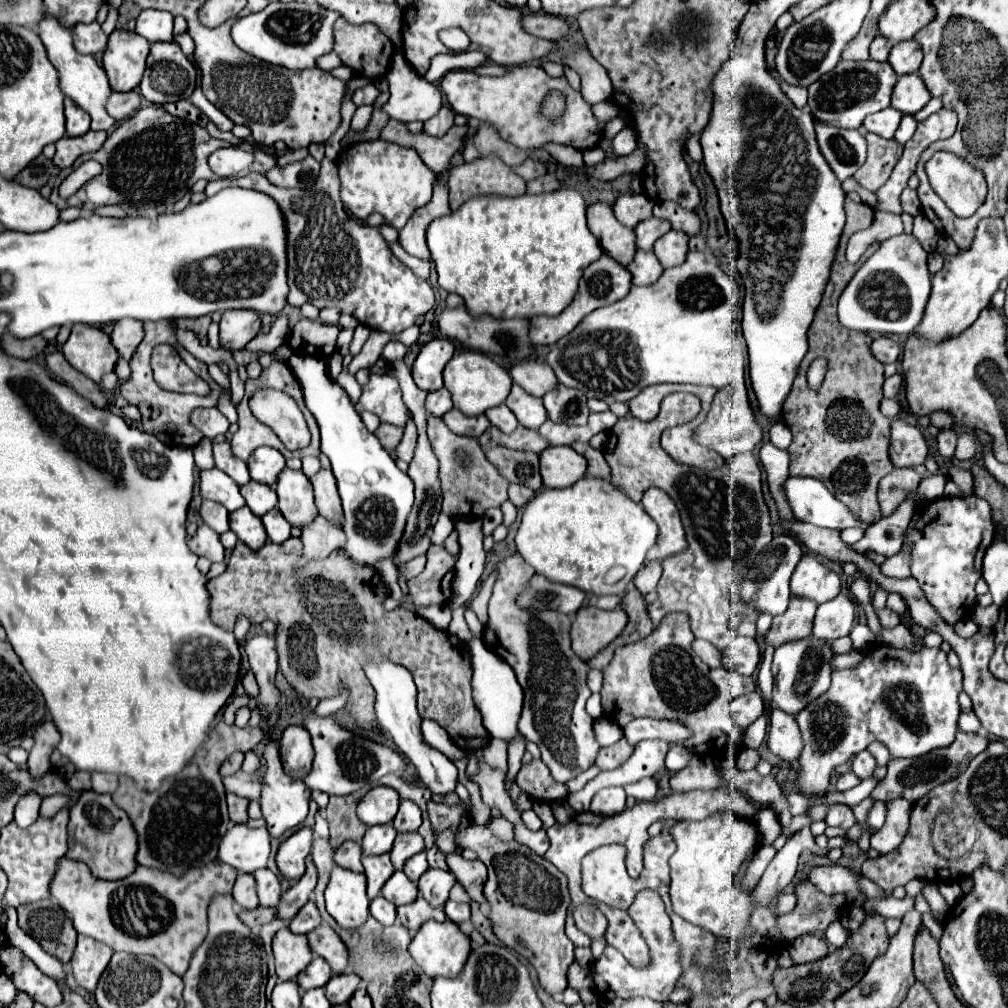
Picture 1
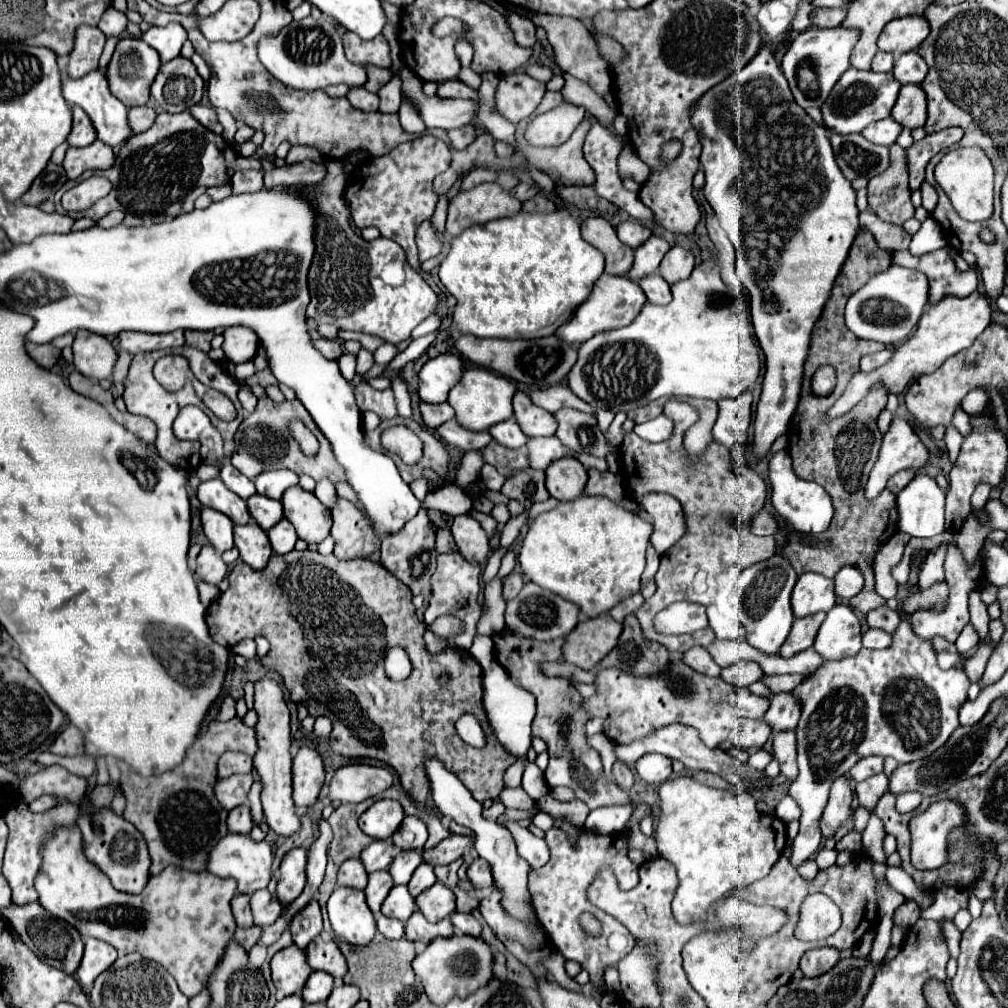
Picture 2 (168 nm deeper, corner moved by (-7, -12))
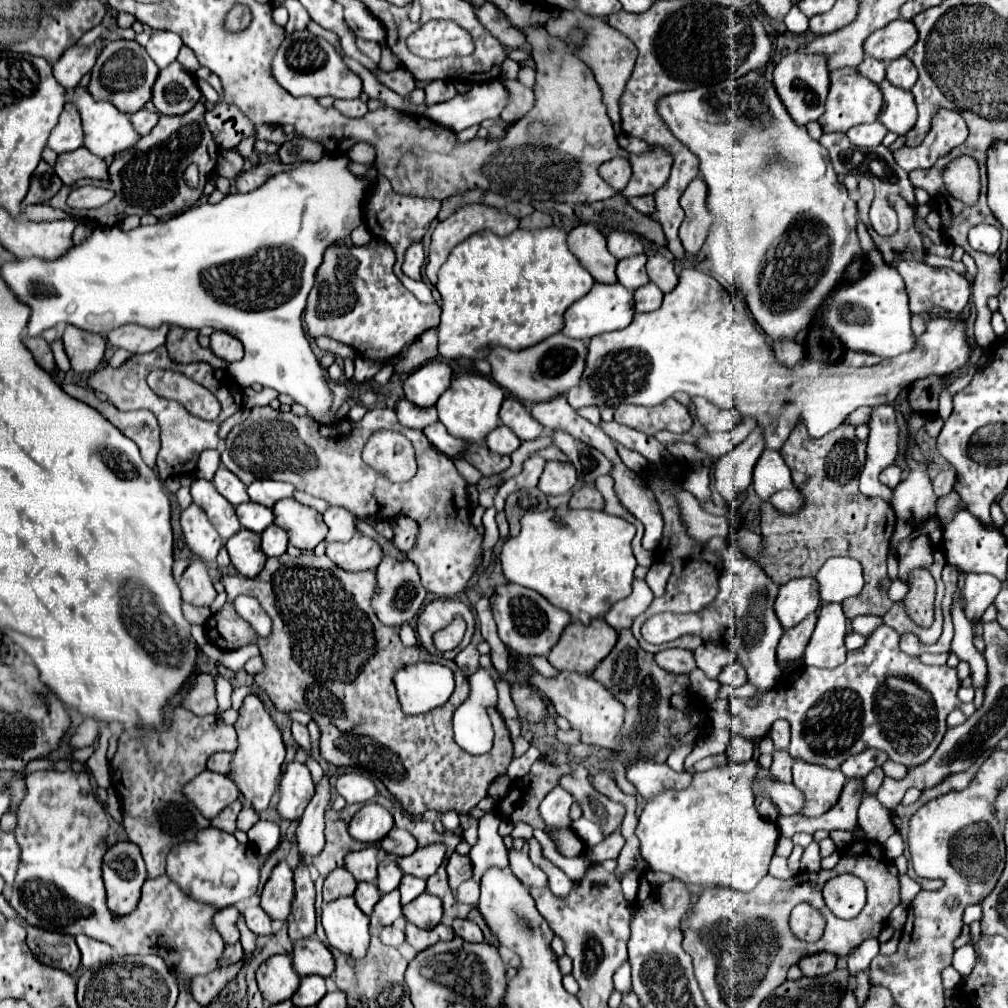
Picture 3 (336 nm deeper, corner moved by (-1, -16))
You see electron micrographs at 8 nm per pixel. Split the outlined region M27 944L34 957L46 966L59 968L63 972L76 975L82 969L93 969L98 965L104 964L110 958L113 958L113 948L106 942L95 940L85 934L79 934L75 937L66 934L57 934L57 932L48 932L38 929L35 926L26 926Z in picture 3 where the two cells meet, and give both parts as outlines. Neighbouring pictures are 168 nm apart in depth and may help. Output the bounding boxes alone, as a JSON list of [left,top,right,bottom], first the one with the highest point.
[[26,926,81,975],[75,934,113,969]]

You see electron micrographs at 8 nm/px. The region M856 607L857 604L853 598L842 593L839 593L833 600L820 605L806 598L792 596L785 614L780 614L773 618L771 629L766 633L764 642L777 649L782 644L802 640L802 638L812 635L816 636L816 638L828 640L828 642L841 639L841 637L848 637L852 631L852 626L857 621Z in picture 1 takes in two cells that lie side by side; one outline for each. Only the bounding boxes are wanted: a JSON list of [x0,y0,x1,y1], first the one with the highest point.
[[812,593,857,642],[764,596,817,649]]

